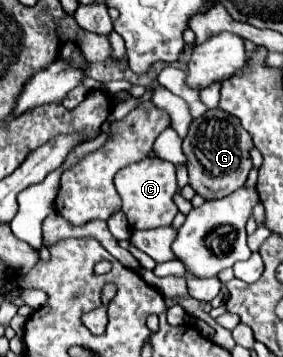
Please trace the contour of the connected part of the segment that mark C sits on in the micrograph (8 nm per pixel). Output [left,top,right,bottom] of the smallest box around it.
[115,158,179,230]

